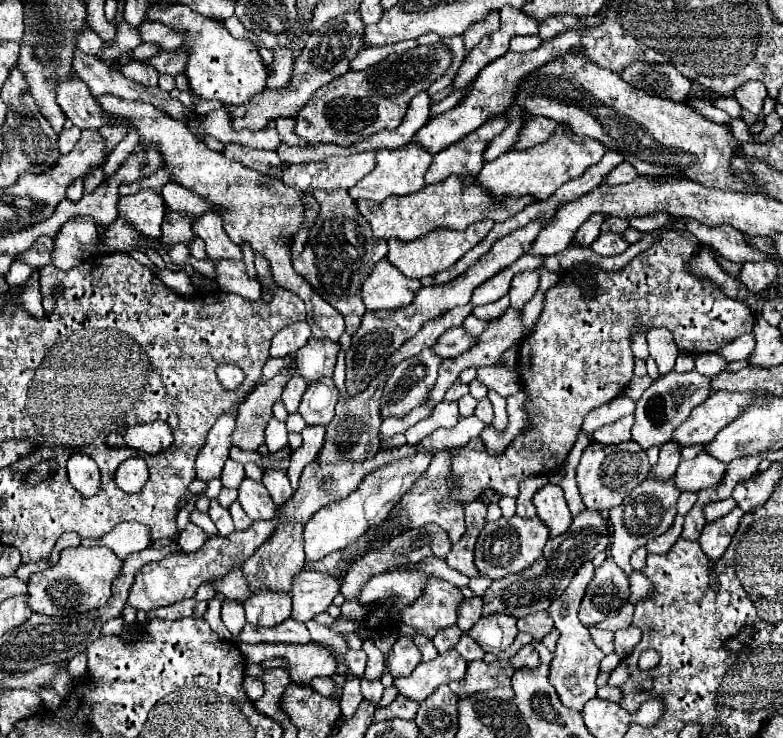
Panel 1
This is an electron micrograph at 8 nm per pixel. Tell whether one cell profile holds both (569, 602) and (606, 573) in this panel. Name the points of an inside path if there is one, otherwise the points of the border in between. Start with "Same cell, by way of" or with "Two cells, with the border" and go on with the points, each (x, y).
Two cells, with the border (589, 628), (580, 621), (579, 608), (586, 589), (593, 579), (595, 569)

